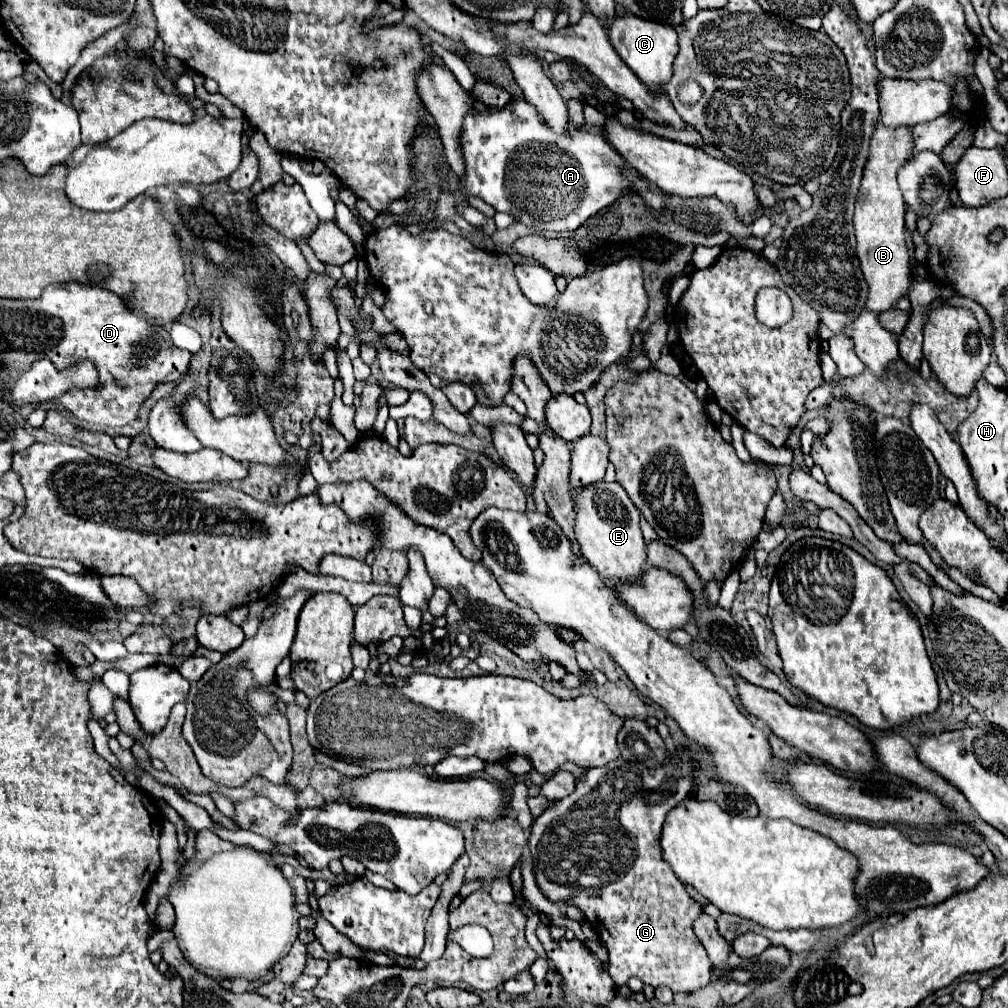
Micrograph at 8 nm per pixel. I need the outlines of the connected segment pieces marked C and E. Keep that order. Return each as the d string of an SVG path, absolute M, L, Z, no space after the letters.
M626 13L626 15L612 19L608 37L610 37L614 49L618 51L618 55L624 59L624 63L634 71L634 75L652 93L662 93L662 87L672 77L672 63L678 55L678 37L676 37L674 27L666 27L662 23L646 21L636 15Z
M600 481L600 483L586 487L584 491L576 491L572 495L572 503L574 503L574 511L576 511L576 539L580 543L582 557L598 569L600 577L608 577L608 579L614 579L620 583L638 581L640 575L648 567L648 557L644 551L646 543L644 543L644 537L640 531L640 511L628 499L626 491L620 485L608 485L608 483Z

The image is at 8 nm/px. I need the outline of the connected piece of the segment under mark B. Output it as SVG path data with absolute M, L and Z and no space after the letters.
M882 121L876 123L876 131L870 139L868 163L864 165L862 183L856 195L856 253L860 259L862 273L868 281L870 293L866 301L866 309L874 313L882 313L886 309L896 307L898 299L910 289L910 263L904 235L904 199L900 195L900 187L896 183L898 169L904 167L908 159L912 159L912 129L910 127L884 127Z

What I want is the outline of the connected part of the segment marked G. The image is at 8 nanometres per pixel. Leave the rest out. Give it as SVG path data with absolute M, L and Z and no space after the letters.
M688 749L672 755L672 759L666 765L660 767L644 767L644 763L638 761L628 761L624 757L614 759L612 763L604 765L604 767L592 767L586 773L584 781L576 781L576 791L560 801L554 801L532 825L530 829L530 851L532 851L532 861L534 861L534 873L536 873L536 881L538 887L542 889L542 893L552 901L552 903L564 903L564 905L576 905L584 915L586 921L590 921L590 925L596 929L596 933L600 935L600 939L604 941L604 945L610 951L610 965L608 965L608 973L612 977L612 981L616 985L626 985L626 981L636 975L638 979L642 979L644 983L658 987L658 985L668 985L672 991L682 991L682 993L692 993L704 985L710 983L710 971L712 971L712 963L710 957L706 955L704 945L698 941L698 937L692 931L692 923L698 915L702 915L700 905L686 893L684 885L678 881L678 877L674 875L674 871L668 867L668 863L664 863L662 859L662 851L660 851L660 831L662 831L662 823L668 815L668 811L672 807L676 807L680 801L684 801L686 797L692 795L694 791L694 771L696 771L696 761L692 757L692 753Z

